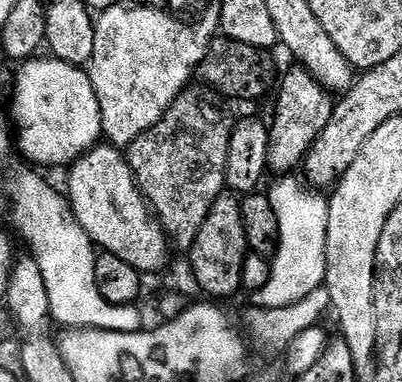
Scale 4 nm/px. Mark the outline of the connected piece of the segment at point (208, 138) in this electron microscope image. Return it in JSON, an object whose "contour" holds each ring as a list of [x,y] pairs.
{"contour":[[[193,85],[186,87],[165,111],[161,121],[135,139],[126,151],[143,197],[161,222],[171,244],[182,251],[191,248],[214,203],[227,188],[226,165],[234,121],[218,110],[214,103],[200,101],[200,95],[201,88]]]}

